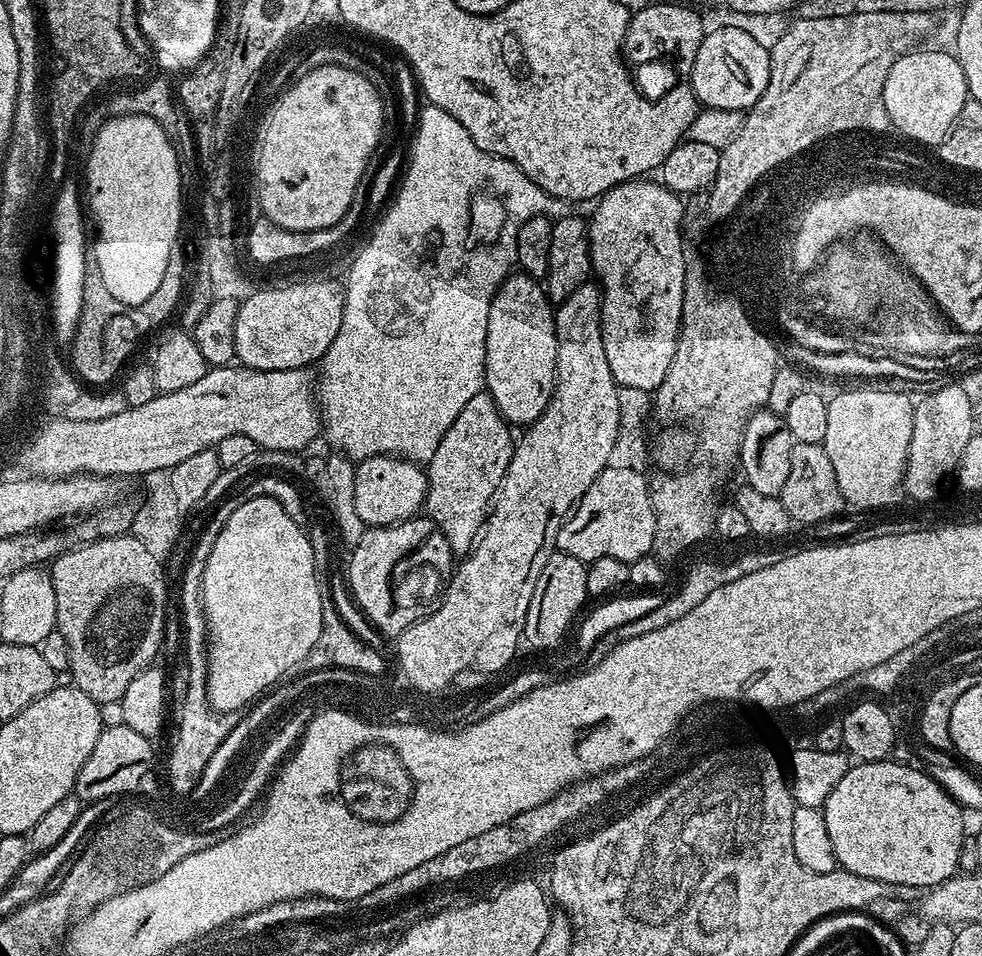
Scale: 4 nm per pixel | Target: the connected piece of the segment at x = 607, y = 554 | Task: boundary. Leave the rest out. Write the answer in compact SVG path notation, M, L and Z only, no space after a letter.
M604 468L590 490L582 494L576 507L556 535L556 548L574 558L591 562L598 558L634 561L652 552L656 511L652 505L650 480L644 472Z

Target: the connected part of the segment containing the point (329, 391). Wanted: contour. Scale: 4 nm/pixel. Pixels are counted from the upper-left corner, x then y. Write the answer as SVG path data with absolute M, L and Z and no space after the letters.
M424 106L420 112L420 121L416 124L416 137L412 140L412 153L408 156L408 169L404 172L404 181L399 181L400 200L390 200L384 217L376 224L372 237L364 244L364 249L352 260L348 268L348 284L344 288L344 313L342 326L338 326L338 338L330 342L324 359L319 361L318 372L318 407L322 421L323 439L328 439L329 449L339 455L359 462L371 456L399 456L401 460L427 462L432 459L438 442L454 426L454 418L462 414L462 406L474 398L474 394L485 391L484 363L486 362L486 322L490 318L490 306L502 282L513 271L516 264L516 243L522 226L538 216L556 218L561 215L562 204L549 192L543 192L512 160L501 156L492 156L479 148L466 134L466 126L458 118L450 118L446 110Z

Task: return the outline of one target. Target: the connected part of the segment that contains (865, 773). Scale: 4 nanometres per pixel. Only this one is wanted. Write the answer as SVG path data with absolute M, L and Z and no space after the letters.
M880 761L857 763L855 766L849 767L847 774L842 778L842 782L838 782L838 786L834 788L830 794L830 798L826 798L826 802L822 805L822 811L826 818L826 830L830 830L830 842L834 846L836 862L843 871L853 872L862 878L881 880L887 884L914 886L918 890L933 888L935 884L940 884L943 880L948 880L950 877L957 875L959 852L962 850L963 840L966 835L963 816L965 813L962 811L961 805L957 804L956 801L932 779L927 771L922 770L922 772L919 772L919 770L920 768L916 766L892 768L892 764L881 764Z

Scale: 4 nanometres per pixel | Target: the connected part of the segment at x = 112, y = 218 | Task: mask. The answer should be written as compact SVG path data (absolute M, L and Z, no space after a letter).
M129 116L128 118L114 118L113 120L105 119L95 129L95 134L98 136L98 139L96 139L96 157L87 155L86 158L86 164L88 165L86 204L89 209L92 207L92 212L96 215L96 228L100 231L100 237L96 240L95 271L102 278L102 282L106 282L106 290L110 290L110 294L114 298L118 298L118 302L141 304L146 302L146 298L150 298L150 294L154 294L154 290L158 290L158 282L162 282L162 278L166 274L166 264L162 257L168 252L170 233L176 232L176 192L182 187L182 177L176 172L176 164L172 161L168 152L168 144L163 144L169 138L169 133L154 118L149 116Z

